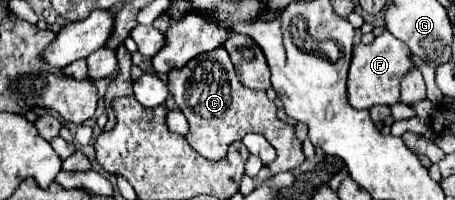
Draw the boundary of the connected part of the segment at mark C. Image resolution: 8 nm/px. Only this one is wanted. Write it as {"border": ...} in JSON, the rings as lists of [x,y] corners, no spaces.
{"border":[[[224,48],[200,54],[184,68],[168,72],[168,90],[190,124],[190,130],[184,136],[186,142],[206,160],[224,160],[232,140],[242,140],[248,132],[262,134],[276,148],[277,158],[268,165],[272,175],[292,170],[306,160],[302,142],[294,134],[294,126],[276,116],[276,104],[268,100],[264,90],[256,92],[238,82],[230,56]]]}

